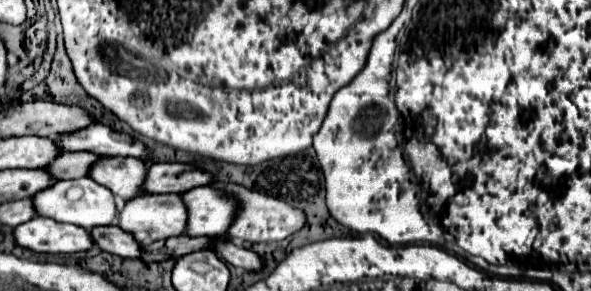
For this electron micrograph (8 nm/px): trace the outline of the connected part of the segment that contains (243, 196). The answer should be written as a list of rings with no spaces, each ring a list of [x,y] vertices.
[[[214,183],[212,187],[222,187],[224,191],[228,193],[234,193],[240,197],[240,203],[242,203],[242,211],[238,213],[234,225],[228,229],[228,235],[242,243],[242,241],[252,241],[252,243],[258,243],[258,241],[282,241],[286,239],[288,235],[294,235],[296,231],[300,231],[304,225],[306,225],[306,213],[298,207],[292,207],[276,197],[270,197],[270,195],[264,195],[264,193],[258,193],[258,191],[250,191],[246,187],[240,187],[240,185],[226,185],[226,183]]]

